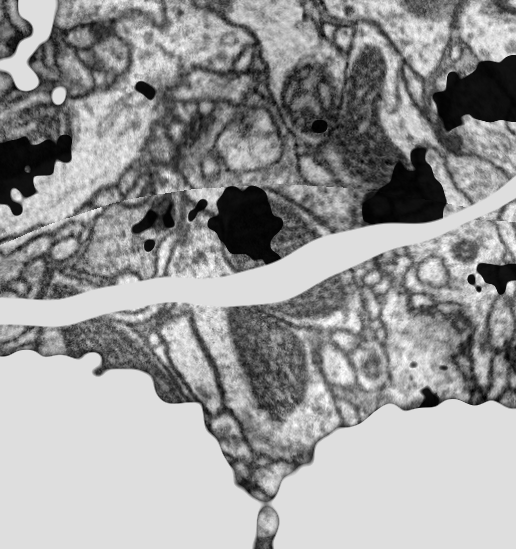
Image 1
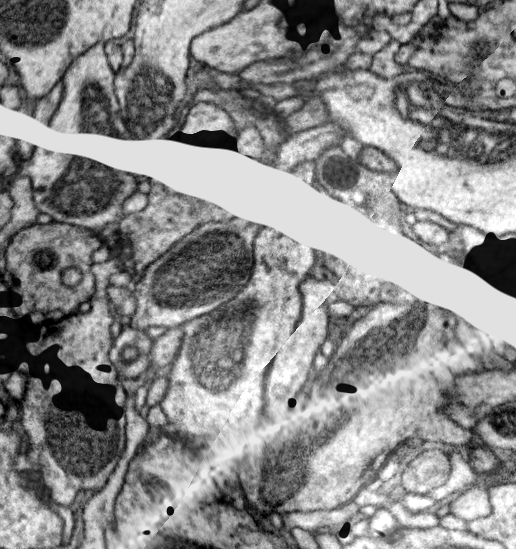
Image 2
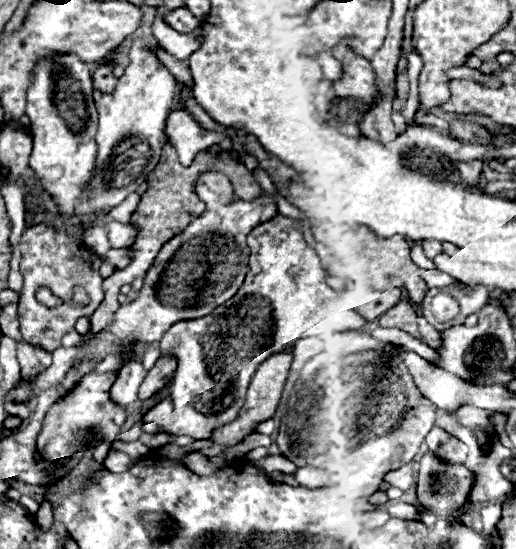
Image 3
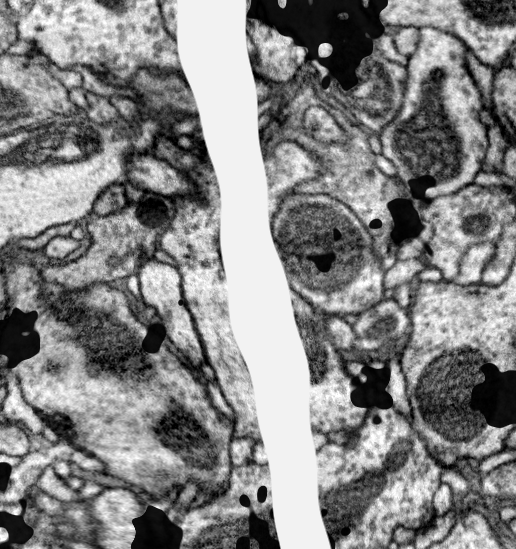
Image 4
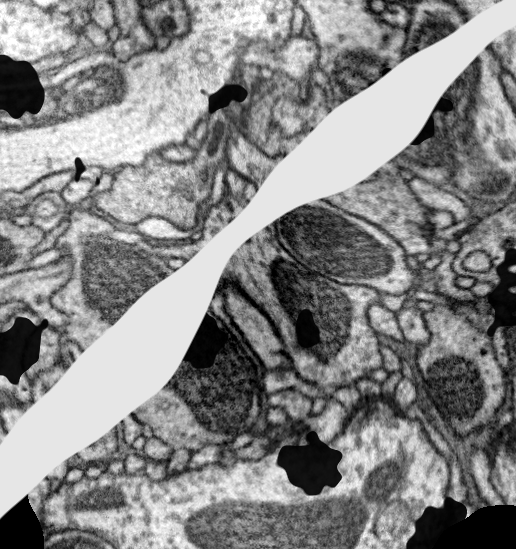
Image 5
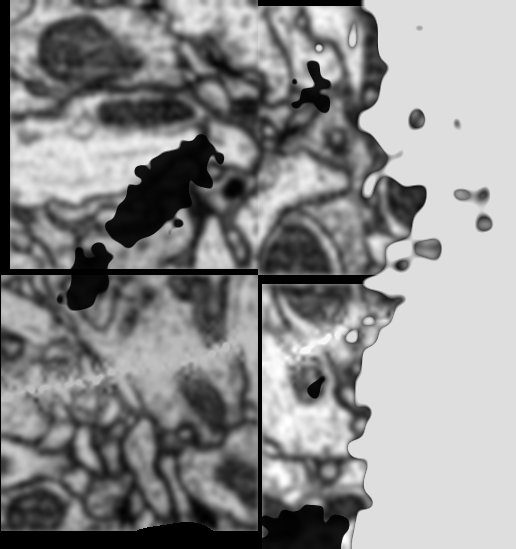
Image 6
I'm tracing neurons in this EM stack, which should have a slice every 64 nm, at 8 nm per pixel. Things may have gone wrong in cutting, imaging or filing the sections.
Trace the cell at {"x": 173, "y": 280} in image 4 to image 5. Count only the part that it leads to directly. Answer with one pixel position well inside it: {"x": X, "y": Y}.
{"x": 256, "y": 326}

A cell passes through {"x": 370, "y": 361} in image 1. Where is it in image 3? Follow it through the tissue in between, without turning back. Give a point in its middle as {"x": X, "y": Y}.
{"x": 123, "y": 392}

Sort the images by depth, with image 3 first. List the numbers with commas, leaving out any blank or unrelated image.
3, 5, 1, 2, 4, 6

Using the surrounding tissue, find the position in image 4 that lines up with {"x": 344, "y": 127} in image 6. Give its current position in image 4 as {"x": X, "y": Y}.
{"x": 323, "y": 105}

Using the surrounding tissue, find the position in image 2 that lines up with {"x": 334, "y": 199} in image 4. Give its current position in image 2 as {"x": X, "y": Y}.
{"x": 196, "y": 231}

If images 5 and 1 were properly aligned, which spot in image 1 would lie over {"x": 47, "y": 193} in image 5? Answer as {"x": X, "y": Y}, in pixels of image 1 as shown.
{"x": 35, "y": 254}

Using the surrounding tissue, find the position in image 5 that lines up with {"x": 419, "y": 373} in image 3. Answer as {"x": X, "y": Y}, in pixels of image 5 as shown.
{"x": 69, "y": 267}

